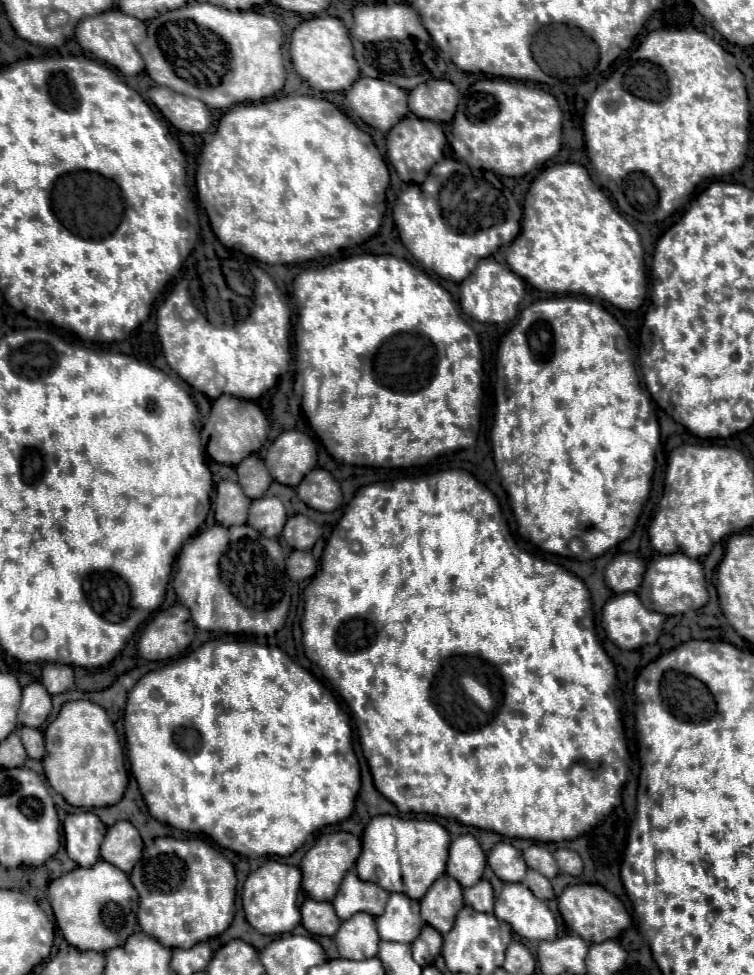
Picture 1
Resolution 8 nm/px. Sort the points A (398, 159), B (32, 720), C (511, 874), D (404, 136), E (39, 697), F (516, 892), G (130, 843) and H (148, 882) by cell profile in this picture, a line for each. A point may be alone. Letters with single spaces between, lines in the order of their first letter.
A D
B E
C
F
G
H

